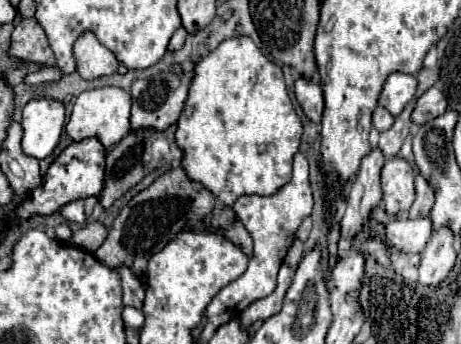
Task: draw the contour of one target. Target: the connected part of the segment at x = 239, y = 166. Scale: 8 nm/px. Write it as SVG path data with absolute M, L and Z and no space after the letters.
M238 36L220 42L208 56L196 62L184 110L178 118L176 144L186 152L182 166L188 176L202 182L220 202L232 206L238 196L260 194L270 196L278 192L288 180L292 158L298 152L302 138L302 122L288 96L284 76L278 64L268 62L252 38Z

